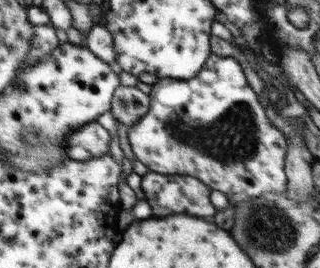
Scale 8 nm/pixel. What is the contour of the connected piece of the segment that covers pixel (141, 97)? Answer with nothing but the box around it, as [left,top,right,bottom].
[110,85,149,127]

